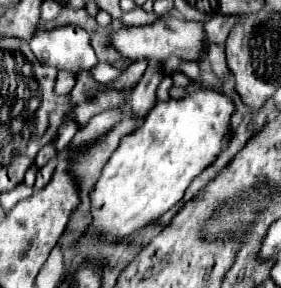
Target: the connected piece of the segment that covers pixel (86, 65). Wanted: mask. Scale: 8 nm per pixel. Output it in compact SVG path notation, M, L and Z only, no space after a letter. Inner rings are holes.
M77 25L55 27L51 31L37 29L29 41L29 47L41 63L71 73L91 69L97 63L87 31Z

